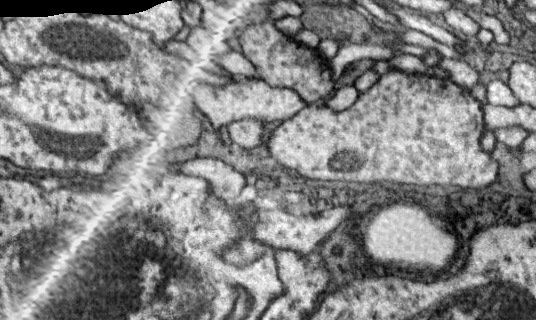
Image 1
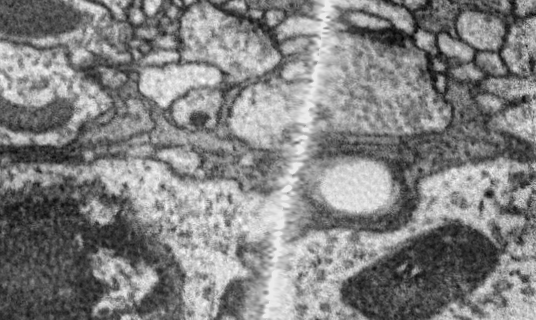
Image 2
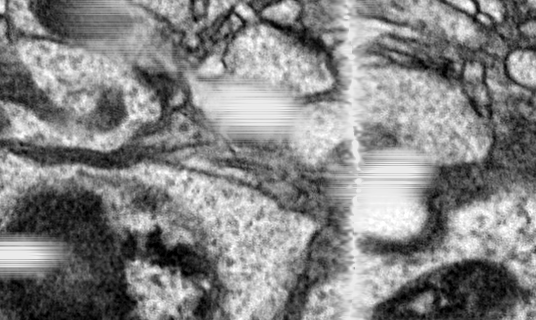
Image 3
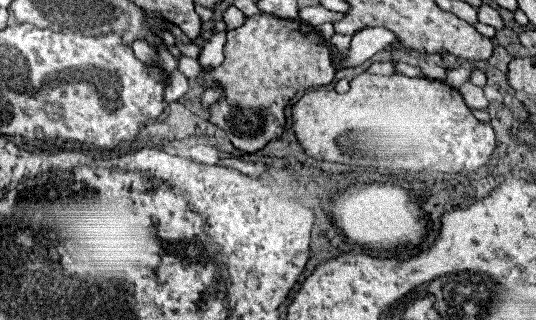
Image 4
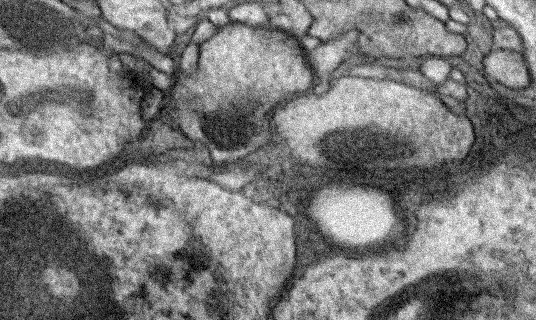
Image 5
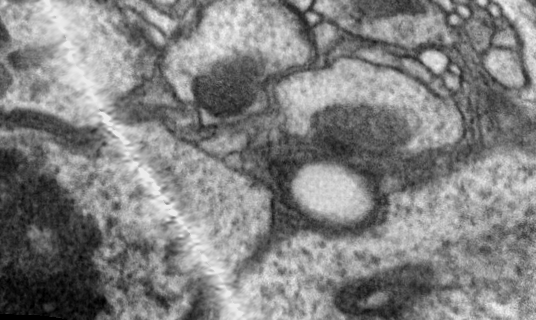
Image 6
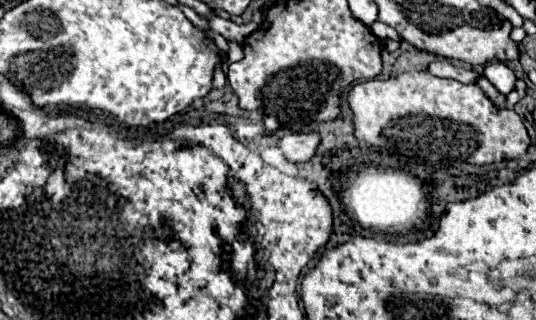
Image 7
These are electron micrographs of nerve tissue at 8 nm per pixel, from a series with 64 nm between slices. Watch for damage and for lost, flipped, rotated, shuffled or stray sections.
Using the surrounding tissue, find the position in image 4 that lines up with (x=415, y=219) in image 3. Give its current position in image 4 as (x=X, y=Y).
(x=416, y=228)

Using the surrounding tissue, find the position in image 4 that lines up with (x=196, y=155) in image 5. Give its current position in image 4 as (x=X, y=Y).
(x=216, y=142)

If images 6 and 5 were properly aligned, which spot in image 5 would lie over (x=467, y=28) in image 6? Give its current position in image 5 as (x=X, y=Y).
(x=466, y=34)

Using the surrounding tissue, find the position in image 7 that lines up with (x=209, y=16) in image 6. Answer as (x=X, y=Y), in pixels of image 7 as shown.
(x=274, y=26)

